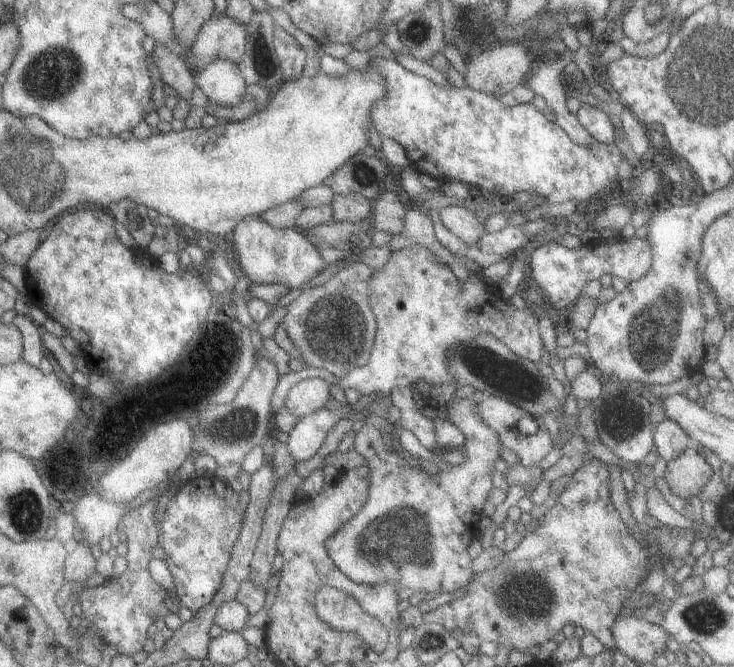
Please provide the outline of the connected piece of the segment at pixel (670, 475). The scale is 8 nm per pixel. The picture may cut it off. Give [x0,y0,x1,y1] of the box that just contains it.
[663,445,713,501]

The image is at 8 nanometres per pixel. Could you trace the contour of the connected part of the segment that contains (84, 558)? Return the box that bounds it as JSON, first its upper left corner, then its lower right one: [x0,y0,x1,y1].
[63,542,97,585]

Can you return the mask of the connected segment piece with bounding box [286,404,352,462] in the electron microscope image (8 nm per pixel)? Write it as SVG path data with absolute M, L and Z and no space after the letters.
M341 404L334 410L328 410L324 406L314 413L304 416L287 434L287 448L294 461L308 461L314 458L328 432L340 420L349 416L352 416L352 412L345 404Z

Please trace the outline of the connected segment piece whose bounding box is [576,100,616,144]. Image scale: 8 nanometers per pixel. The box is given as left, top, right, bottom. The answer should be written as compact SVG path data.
M583 100L576 115L593 140L602 144L614 143L616 131L608 114Z

